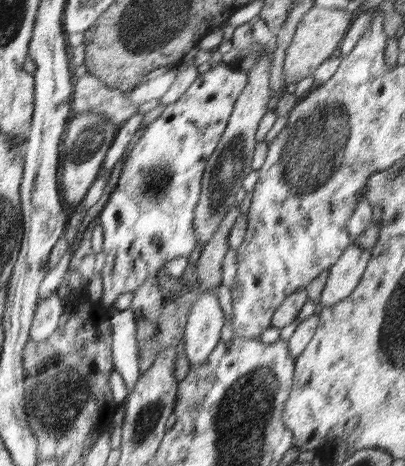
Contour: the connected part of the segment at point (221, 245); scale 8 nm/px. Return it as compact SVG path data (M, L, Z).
M236 204L226 217L220 223L220 227L216 230L216 233L212 235L212 238L203 246L201 255L198 262L195 265L197 280L200 283L200 288L206 289L218 287L221 282L222 261L225 254L228 252L228 233L236 219L240 215L240 209Z

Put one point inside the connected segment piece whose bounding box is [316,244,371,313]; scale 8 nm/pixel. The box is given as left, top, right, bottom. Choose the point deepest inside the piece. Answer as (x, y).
(344, 275)

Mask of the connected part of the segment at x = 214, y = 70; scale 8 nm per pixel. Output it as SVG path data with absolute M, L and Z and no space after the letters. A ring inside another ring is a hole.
M213 64L207 65L202 69L200 75L194 80L193 84L188 88L186 93L182 94L180 98L176 99L176 102L168 104L164 108L164 112L152 122L144 130L140 140L135 144L132 152L124 162L123 169L120 174L116 188L110 194L108 201L102 208L96 220L97 224L103 229L103 247L102 251L106 253L104 267L102 268L100 275L103 278L103 292L101 296L101 304L110 310L113 310L114 301L125 292L134 292L138 286L140 286L147 278L150 278L153 274L161 271L163 266L169 260L176 258L177 256L189 256L194 247L196 246L196 237L194 233L194 210L198 202L201 193L201 180L205 171L205 166L210 160L210 156L214 153L214 150L218 147L219 141L223 132L226 130L228 120L233 112L236 100L240 97L240 93L244 87L246 87L246 81L248 81L249 71L242 71L239 69L232 69L228 64Z

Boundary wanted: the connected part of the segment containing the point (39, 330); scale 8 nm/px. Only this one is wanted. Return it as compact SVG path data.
M56 292L47 298L38 299L29 330L29 340L38 342L48 338L59 325L63 313L63 300Z

